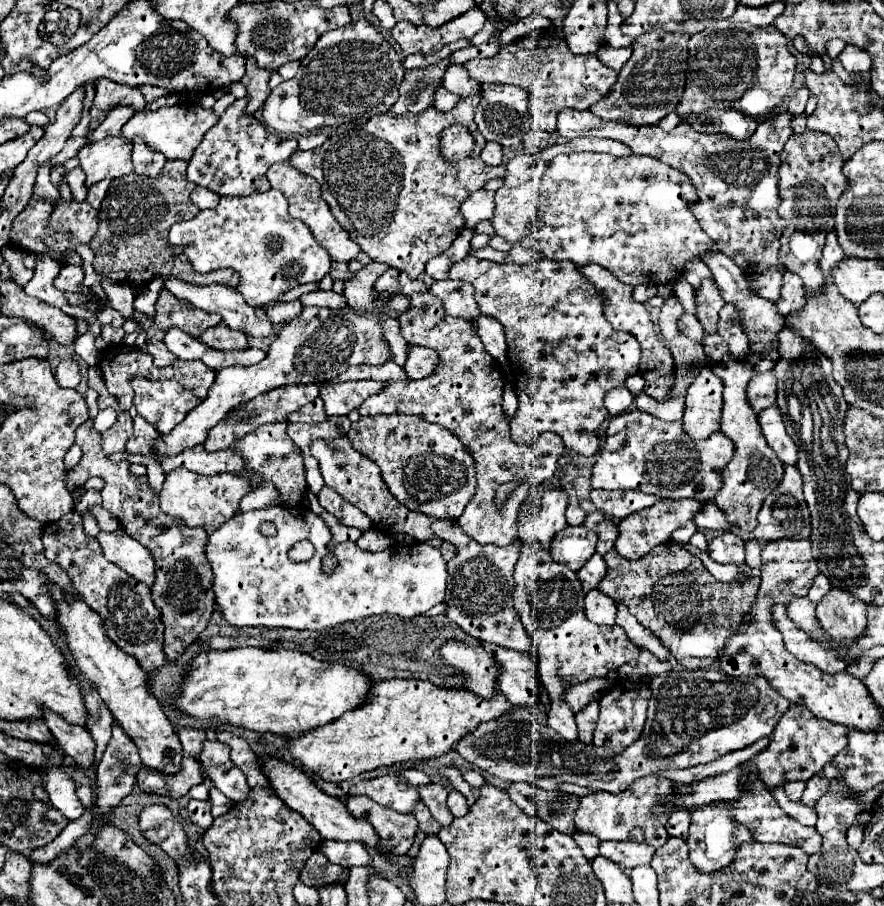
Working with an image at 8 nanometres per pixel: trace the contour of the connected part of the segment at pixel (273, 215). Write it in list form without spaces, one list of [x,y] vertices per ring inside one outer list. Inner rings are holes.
[[[269,190],[251,196],[221,196],[221,202],[213,210],[201,210],[195,218],[177,222],[169,230],[169,242],[183,246],[183,254],[199,274],[209,274],[223,268],[233,268],[241,278],[235,290],[243,294],[249,306],[269,308],[275,300],[299,284],[321,282],[331,268],[329,254],[317,244],[309,228],[291,218],[287,212],[287,200],[283,192]],[[295,262],[295,282],[289,284],[283,276],[283,268]]]

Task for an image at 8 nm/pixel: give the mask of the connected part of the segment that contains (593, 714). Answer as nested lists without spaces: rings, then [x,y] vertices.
[[[593,700],[589,702],[579,714],[577,714],[577,726],[579,726],[579,740],[585,744],[591,744],[593,732],[597,726],[597,716],[599,716],[599,702]]]

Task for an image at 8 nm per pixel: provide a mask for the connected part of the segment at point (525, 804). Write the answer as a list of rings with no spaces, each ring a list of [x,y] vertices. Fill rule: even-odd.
[[[515,782],[507,788],[509,798],[525,810],[529,816],[539,816],[543,822],[551,824],[555,830],[573,834],[575,832],[575,794],[567,792],[543,792],[543,789],[527,784],[527,782]]]

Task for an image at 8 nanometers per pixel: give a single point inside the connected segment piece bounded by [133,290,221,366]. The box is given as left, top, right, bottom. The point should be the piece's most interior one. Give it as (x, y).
(169, 311)

